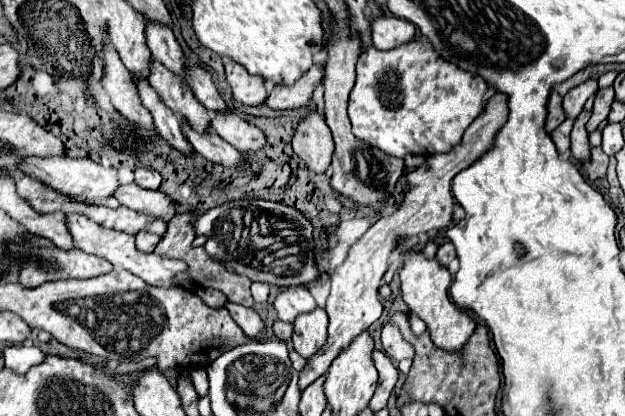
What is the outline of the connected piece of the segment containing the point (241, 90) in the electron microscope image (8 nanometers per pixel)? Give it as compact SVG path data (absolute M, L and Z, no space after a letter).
M224 60L226 66L226 80L232 88L234 100L242 102L244 106L260 106L268 98L268 86L260 76L248 74L238 62Z

